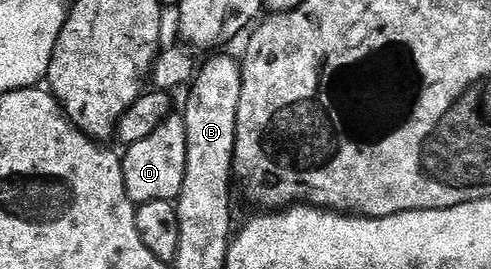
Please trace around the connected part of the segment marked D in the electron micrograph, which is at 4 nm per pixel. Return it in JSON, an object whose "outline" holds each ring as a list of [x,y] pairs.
{"outline":[[[170,114],[166,120],[159,122],[147,138],[139,138],[139,142],[128,145],[121,156],[123,182],[127,186],[127,194],[133,199],[134,205],[140,206],[156,200],[176,201],[177,195],[183,190],[183,178],[187,174],[187,126],[184,115]]]}

